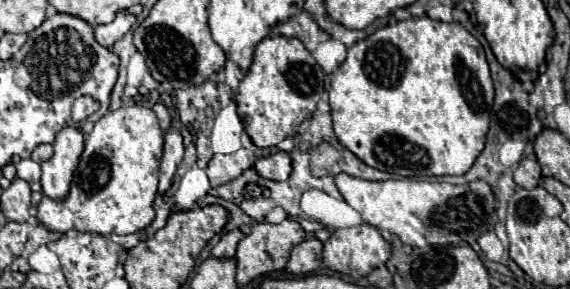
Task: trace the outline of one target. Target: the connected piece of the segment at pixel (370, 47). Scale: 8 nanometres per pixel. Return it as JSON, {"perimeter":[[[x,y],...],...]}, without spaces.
{"perimeter":[[[412,17],[408,21],[398,21],[392,25],[386,25],[378,29],[376,33],[368,35],[362,41],[356,41],[348,49],[346,61],[330,75],[332,79],[332,89],[330,89],[330,107],[332,107],[332,121],[334,121],[334,133],[338,141],[348,147],[358,159],[368,163],[374,169],[388,171],[394,175],[402,177],[440,177],[440,175],[464,175],[476,161],[476,157],[482,153],[484,143],[486,143],[486,133],[488,133],[488,123],[490,123],[490,107],[494,99],[494,85],[488,69],[488,61],[484,55],[484,49],[480,41],[468,33],[460,23],[442,23],[434,21],[430,17]]]}

